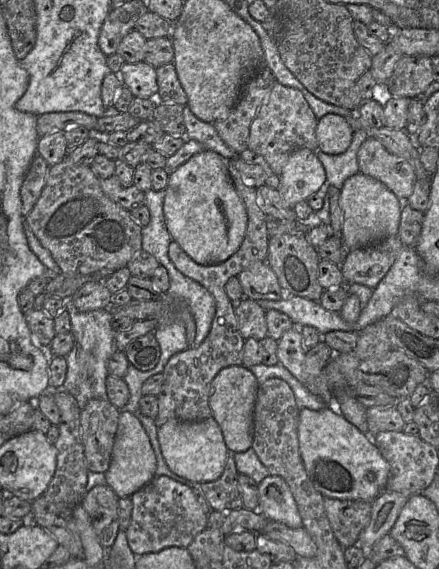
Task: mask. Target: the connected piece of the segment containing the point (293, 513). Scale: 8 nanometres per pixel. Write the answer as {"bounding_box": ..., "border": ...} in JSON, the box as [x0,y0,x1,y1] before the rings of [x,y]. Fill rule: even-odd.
{"bounding_box":[253,475,303,528],"border":[[[269,475],[259,485],[259,504],[253,512],[262,512],[270,521],[277,521],[292,528],[303,526],[297,503],[287,482],[277,475]]]}

